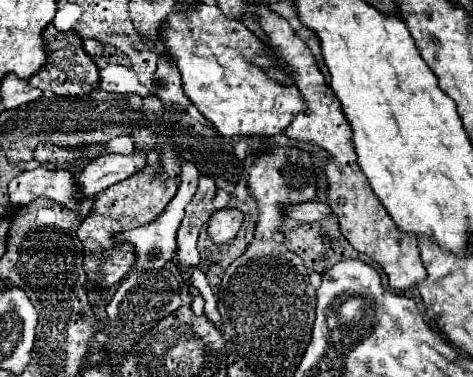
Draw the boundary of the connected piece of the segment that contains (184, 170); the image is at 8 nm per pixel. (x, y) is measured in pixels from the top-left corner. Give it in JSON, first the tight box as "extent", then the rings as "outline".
{"extent":[113,162,199,270],"outline":[[[183,162],[183,166],[181,166],[181,186],[179,186],[175,198],[165,206],[165,210],[149,224],[145,224],[141,228],[125,230],[125,232],[113,236],[113,246],[123,246],[123,244],[133,246],[133,254],[137,254],[133,270],[161,270],[173,258],[173,254],[177,250],[177,246],[175,246],[177,228],[179,228],[181,220],[183,220],[185,206],[191,202],[191,198],[193,198],[193,194],[197,190],[197,184],[199,184],[197,168],[191,162]]]}

